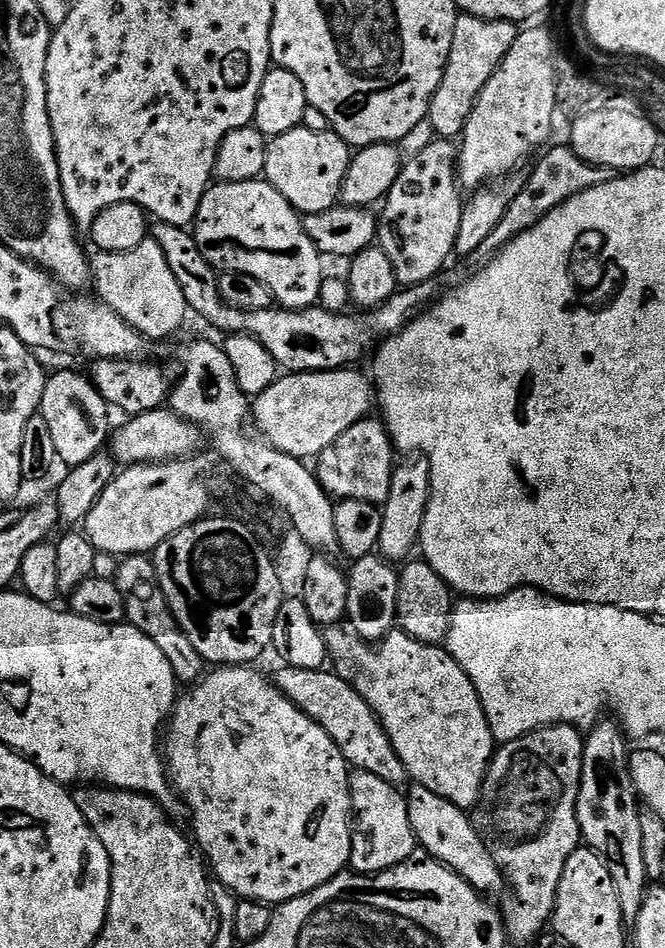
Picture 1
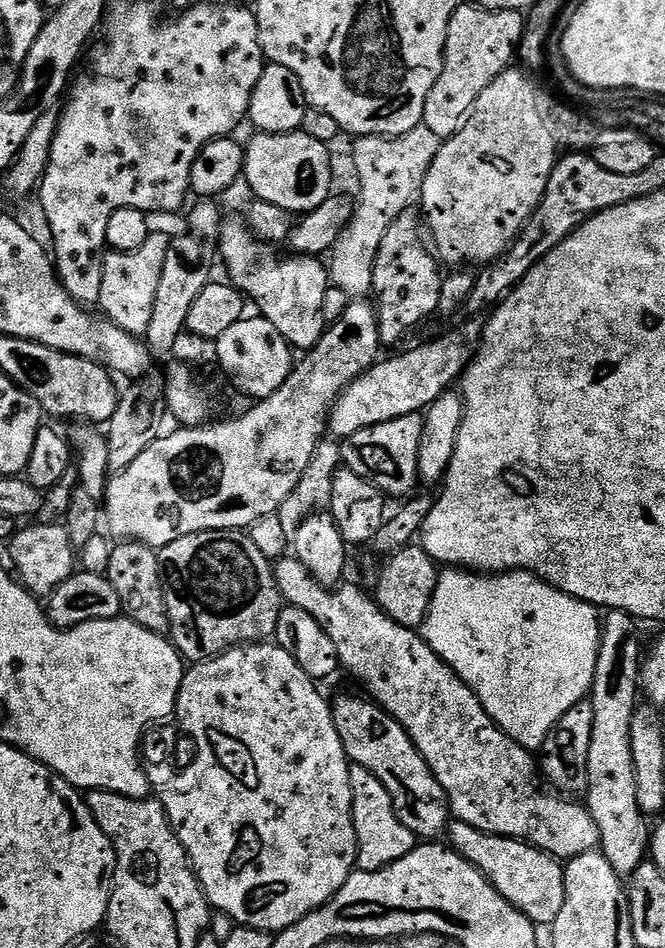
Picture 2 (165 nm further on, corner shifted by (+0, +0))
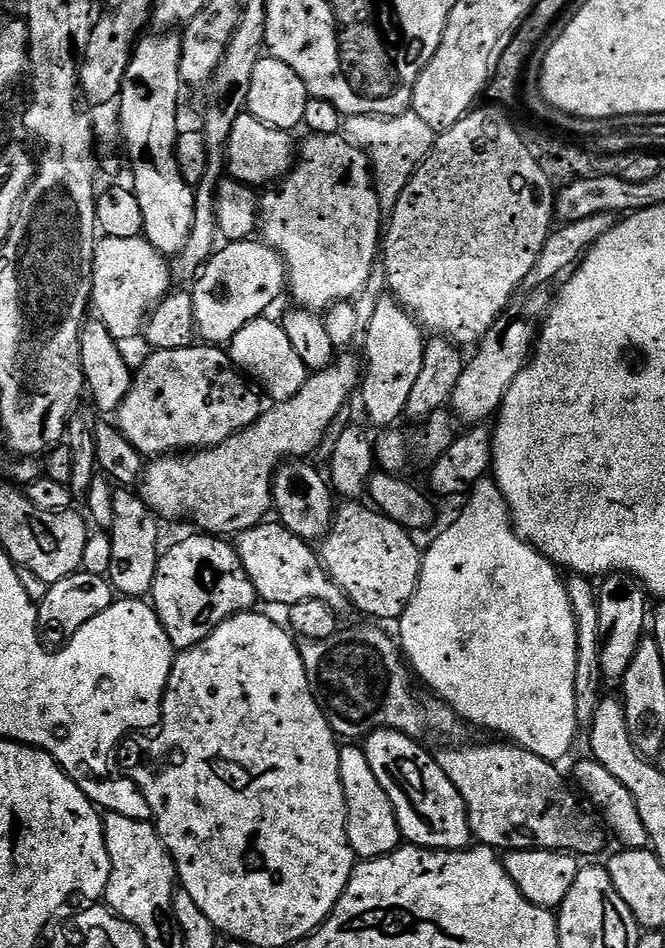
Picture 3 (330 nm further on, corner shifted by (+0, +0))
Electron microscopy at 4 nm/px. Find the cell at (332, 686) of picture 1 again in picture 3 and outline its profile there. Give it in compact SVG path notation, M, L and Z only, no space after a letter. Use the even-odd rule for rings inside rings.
M380 728L365 737L362 747L373 773L377 775L398 818L401 837L411 846L426 848L432 851L460 851L469 847L472 840L468 811L462 796L450 778L442 770L439 759L422 746L415 737L402 734L393 728Z

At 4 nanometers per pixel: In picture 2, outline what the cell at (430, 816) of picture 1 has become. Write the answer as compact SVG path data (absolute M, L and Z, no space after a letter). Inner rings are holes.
M458 819L447 825L447 836L452 851L469 860L527 920L537 926L550 926L556 921L564 901L564 864L559 859L531 842L495 836Z

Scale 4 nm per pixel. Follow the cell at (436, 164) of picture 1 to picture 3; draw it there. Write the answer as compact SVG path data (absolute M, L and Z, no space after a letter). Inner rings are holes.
M384 294L381 300L377 299L374 303L370 326L362 332L362 344L363 340L364 365L362 387L358 396L364 399L369 422L384 430L395 425L392 423L404 416L410 390L414 390L414 382L418 382L418 373L422 370L426 332L416 317L407 308L403 308L395 296Z

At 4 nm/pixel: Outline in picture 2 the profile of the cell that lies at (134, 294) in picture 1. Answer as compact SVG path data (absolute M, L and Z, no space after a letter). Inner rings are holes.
M149 231L146 242L133 252L109 251L102 260L102 288L99 311L122 330L133 334L147 333L150 324L150 314L154 314L154 294L158 294L158 282L162 278L162 265L166 263L169 233Z

